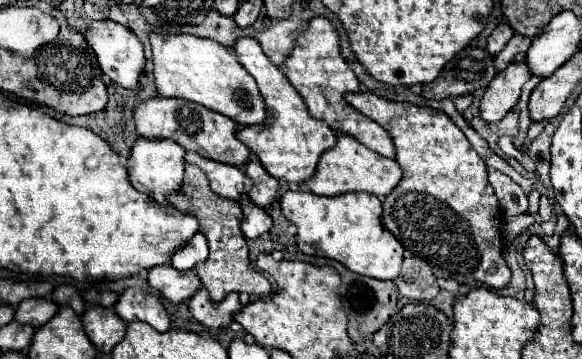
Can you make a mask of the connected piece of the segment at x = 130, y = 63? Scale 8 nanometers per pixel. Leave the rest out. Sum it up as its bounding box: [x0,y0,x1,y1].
[84,19,146,91]

